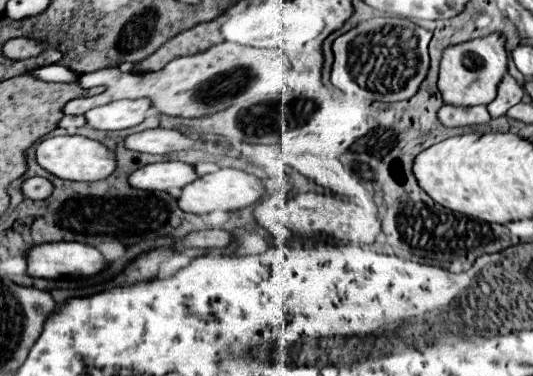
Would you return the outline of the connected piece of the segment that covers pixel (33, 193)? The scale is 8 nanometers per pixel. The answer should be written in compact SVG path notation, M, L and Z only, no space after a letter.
M32 177L32 179L26 179L22 185L20 185L20 191L26 199L32 199L32 201L38 201L38 199L46 199L50 197L52 193L52 183L48 179L42 179L42 177Z

